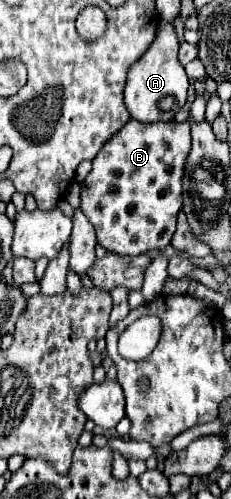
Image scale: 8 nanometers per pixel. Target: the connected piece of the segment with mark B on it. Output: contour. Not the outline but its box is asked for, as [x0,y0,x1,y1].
[80,120,190,256]

